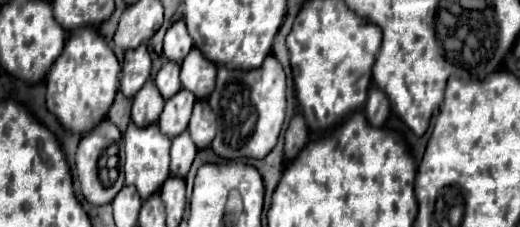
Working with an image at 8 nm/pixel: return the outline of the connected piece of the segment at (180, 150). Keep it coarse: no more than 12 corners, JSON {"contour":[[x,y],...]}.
{"contour":[[188,130],[172,140],[170,174],[184,178],[198,148]]}

